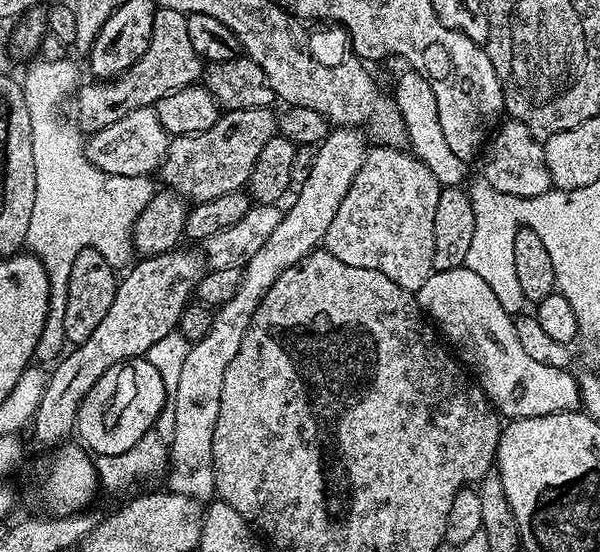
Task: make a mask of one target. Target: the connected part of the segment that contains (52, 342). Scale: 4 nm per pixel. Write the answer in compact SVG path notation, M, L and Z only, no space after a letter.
M36 58L34 62L21 75L25 105L29 105L33 169L37 173L37 193L29 213L25 247L41 261L51 294L45 329L41 329L35 359L43 365L54 365L59 362L69 343L65 335L64 316L66 289L74 259L82 250L93 249L101 253L114 269L126 268L132 262L135 224L155 196L157 187L150 183L151 179L146 175L125 177L105 173L88 161L84 151L84 132L74 122L66 123L58 115L59 106L70 95L72 98L76 94L78 69L71 64L70 58L61 61Z

